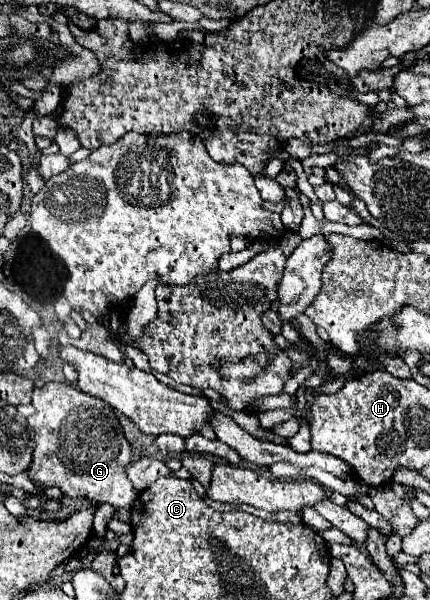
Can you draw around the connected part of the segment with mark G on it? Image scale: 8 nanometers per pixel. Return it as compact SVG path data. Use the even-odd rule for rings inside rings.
M48 382L42 388L34 388L32 404L36 408L36 414L28 418L28 424L36 430L36 450L28 468L28 478L38 488L58 486L64 494L72 498L90 498L100 504L106 502L118 508L130 508L138 494L126 478L126 466L130 462L130 444L122 436L120 424L112 414L112 408L106 402L84 394L82 390L60 382Z

